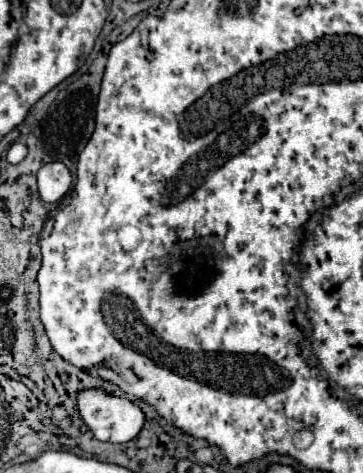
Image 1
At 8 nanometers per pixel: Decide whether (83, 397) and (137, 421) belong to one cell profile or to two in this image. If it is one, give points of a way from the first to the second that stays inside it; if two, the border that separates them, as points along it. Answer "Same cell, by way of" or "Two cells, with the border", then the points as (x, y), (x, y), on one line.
Same cell, by way of (113, 408)

